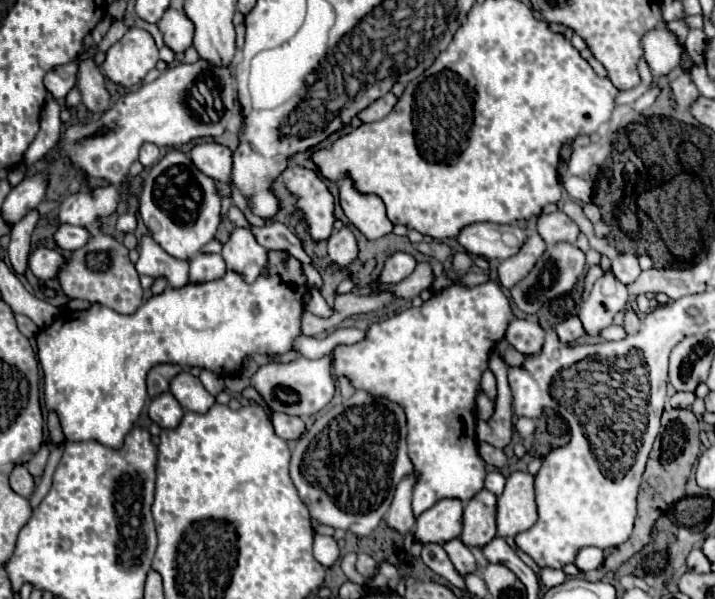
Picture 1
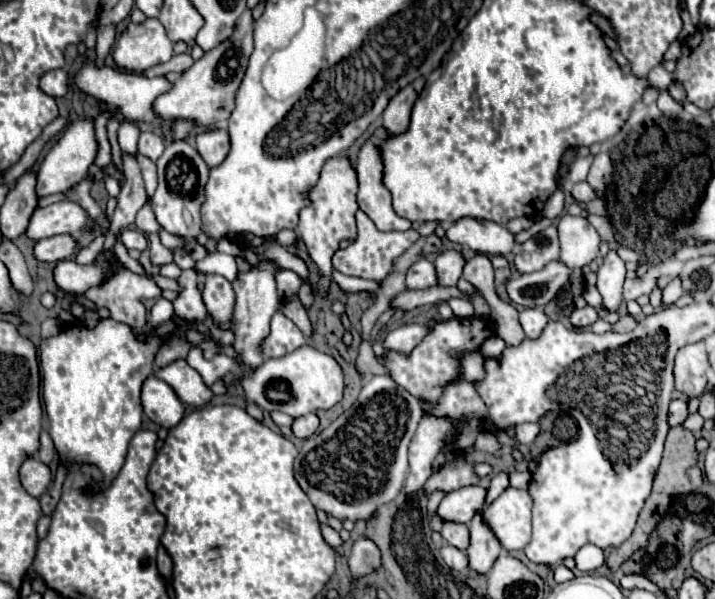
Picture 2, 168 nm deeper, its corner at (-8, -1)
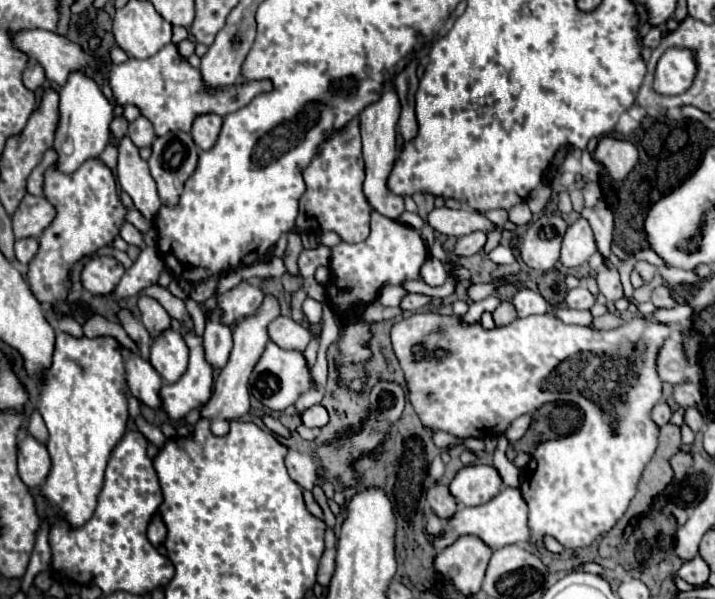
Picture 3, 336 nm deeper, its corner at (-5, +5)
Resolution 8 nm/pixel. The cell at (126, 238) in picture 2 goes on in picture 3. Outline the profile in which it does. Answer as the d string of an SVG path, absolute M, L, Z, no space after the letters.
M124 223L122 231L120 231L120 237L122 237L128 245L136 245L136 247L140 247L140 249L146 247L146 243L144 243L144 239L142 239L142 233L140 233L132 223Z

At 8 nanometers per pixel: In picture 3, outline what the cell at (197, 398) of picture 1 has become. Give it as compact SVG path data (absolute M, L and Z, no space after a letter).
M164 329L158 337L154 337L150 363L164 377L164 381L178 381L188 365L188 345L182 333Z

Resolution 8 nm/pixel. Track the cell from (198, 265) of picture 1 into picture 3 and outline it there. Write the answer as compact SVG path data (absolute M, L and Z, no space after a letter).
M218 309L212 311L212 319L204 331L204 357L212 369L222 369L228 363L232 351L232 331L220 323Z

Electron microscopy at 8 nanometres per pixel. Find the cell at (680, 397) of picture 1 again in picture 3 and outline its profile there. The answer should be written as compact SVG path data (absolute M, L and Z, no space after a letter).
M658 403L658 405L652 409L652 421L654 421L658 427L666 425L666 423L670 421L670 417L672 417L672 411L670 411L670 407L668 407L666 403Z

